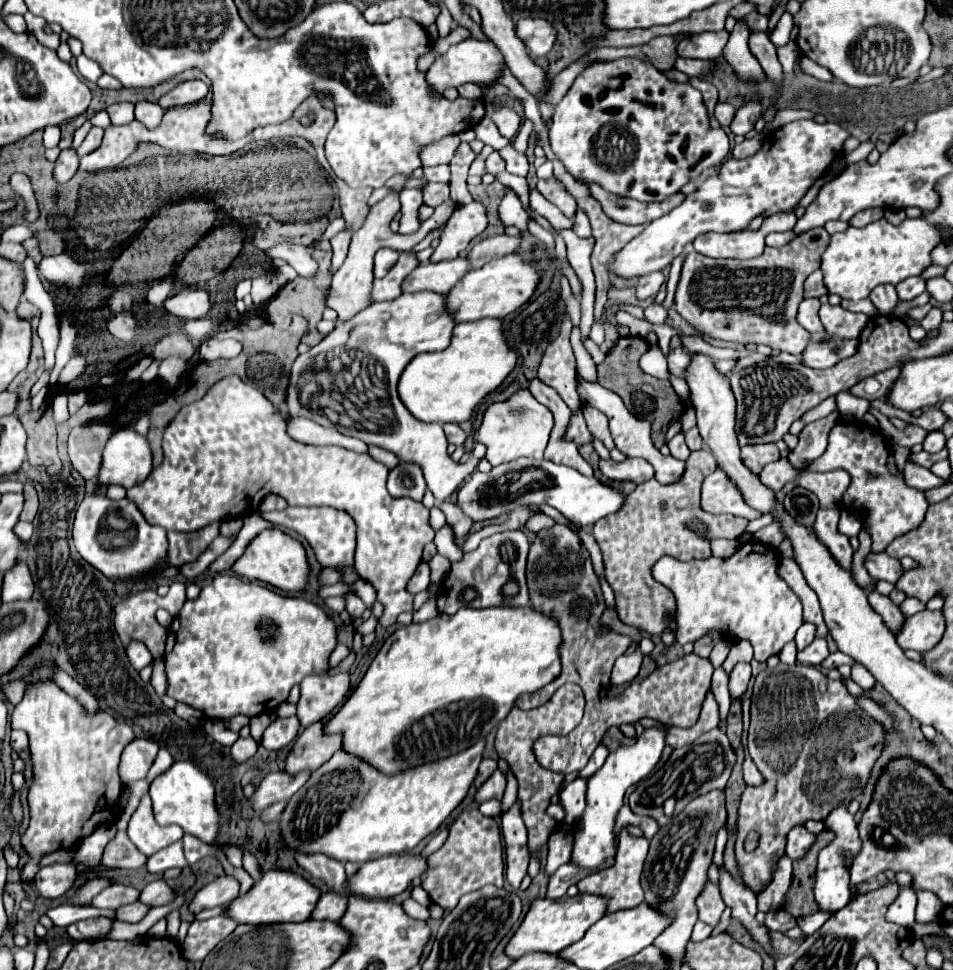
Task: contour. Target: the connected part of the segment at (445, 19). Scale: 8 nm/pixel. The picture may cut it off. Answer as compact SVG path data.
M438 3L438 5L440 5L440 9L442 9L442 13L440 13L440 17L438 17L436 25L438 25L440 37L446 37L446 35L450 33L450 27L452 27L452 15L450 15L450 11L446 9L446 5L444 5L444 3Z

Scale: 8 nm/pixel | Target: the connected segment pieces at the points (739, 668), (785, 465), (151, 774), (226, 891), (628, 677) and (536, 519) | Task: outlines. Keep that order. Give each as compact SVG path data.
M736 663L732 673L730 673L730 695L732 697L742 697L742 693L748 687L750 677L752 677L750 663Z
M782 457L780 461L766 465L760 479L766 487L772 487L772 491L780 491L788 481L794 481L796 475L798 475L798 471L790 465L790 461L786 457Z
M161 747L146 777L149 784L157 776L159 776L164 771L166 771L173 763L174 763L174 759L172 755L170 755L170 752L166 749L166 747Z
M224 875L224 877L216 879L214 883L202 887L194 895L194 899L190 903L190 909L192 909L192 913L200 913L202 909L212 909L216 905L230 903L230 899L236 899L238 897L238 891L240 891L238 879Z
M634 651L632 655L620 655L612 669L612 685L634 681L634 677L640 671L640 665L642 665L642 655L638 651Z
M539 514L531 518L526 524L525 528L530 530L531 532L537 534L541 529L545 527L552 527L555 525L555 521L545 515L545 514Z

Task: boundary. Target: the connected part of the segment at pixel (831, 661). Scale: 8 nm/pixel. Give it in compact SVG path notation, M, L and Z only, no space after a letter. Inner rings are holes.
M836 651L836 653L832 653L832 655L824 661L824 669L832 669L832 667L838 667L838 665L852 665L852 663L856 663L852 657Z

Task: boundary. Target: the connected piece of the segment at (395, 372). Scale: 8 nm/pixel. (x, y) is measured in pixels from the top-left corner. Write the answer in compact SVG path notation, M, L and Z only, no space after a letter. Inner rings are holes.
M420 291L420 293L402 293L396 299L380 301L368 307L366 311L352 317L348 323L336 325L336 329L326 335L326 339L320 341L320 345L312 347L308 353L300 355L290 373L290 387L288 387L288 413L290 415L304 415L314 421L318 421L324 427L336 427L340 433L358 437L368 445L380 445L392 453L396 453L400 459L408 459L412 463L418 463L426 475L428 489L438 501L450 499L458 487L462 487L464 479L472 475L472 471L478 469L480 459L456 463L448 455L446 447L446 435L442 431L440 423L420 423L406 407L400 403L398 395L398 379L404 371L404 367L424 351L444 351L452 339L452 329L456 327L456 321L452 319L452 313L446 307L446 295L436 291Z

